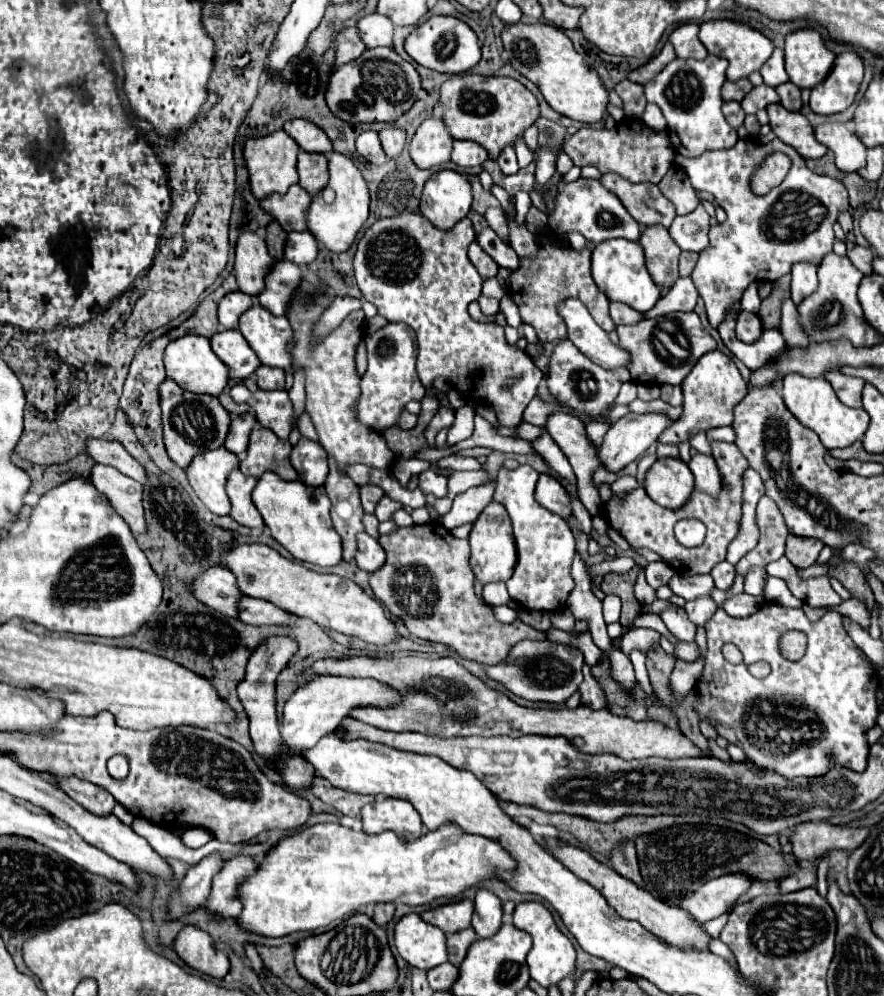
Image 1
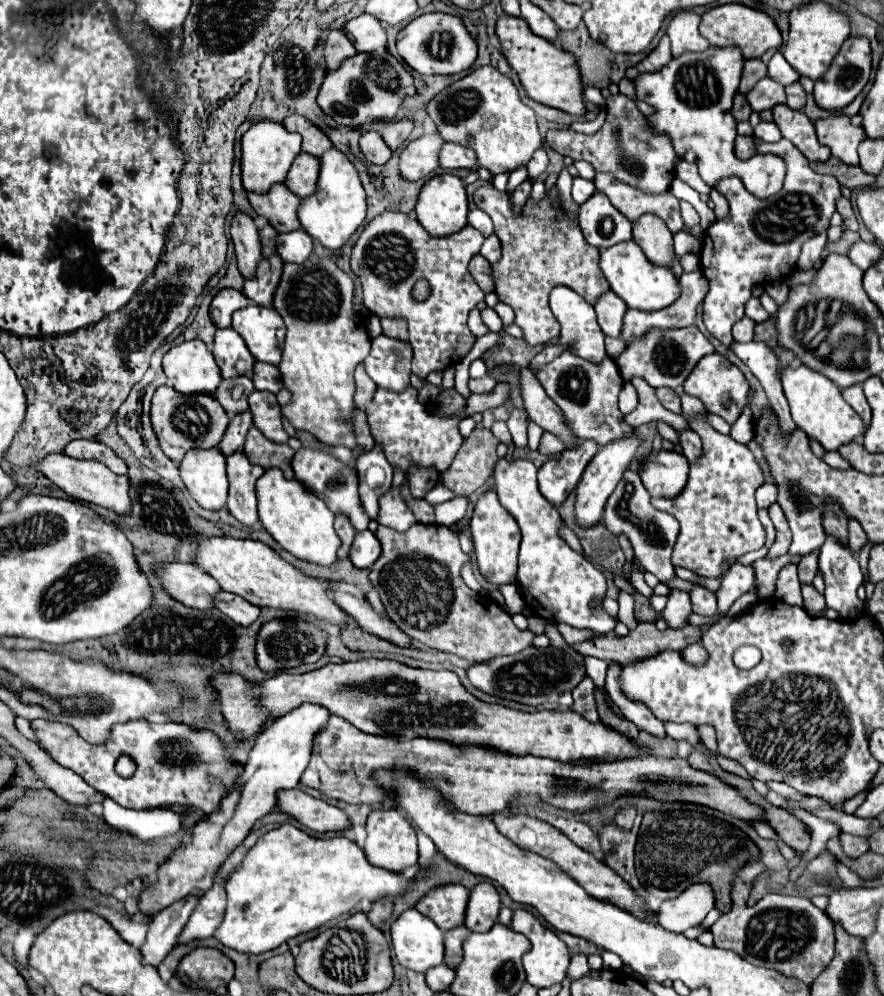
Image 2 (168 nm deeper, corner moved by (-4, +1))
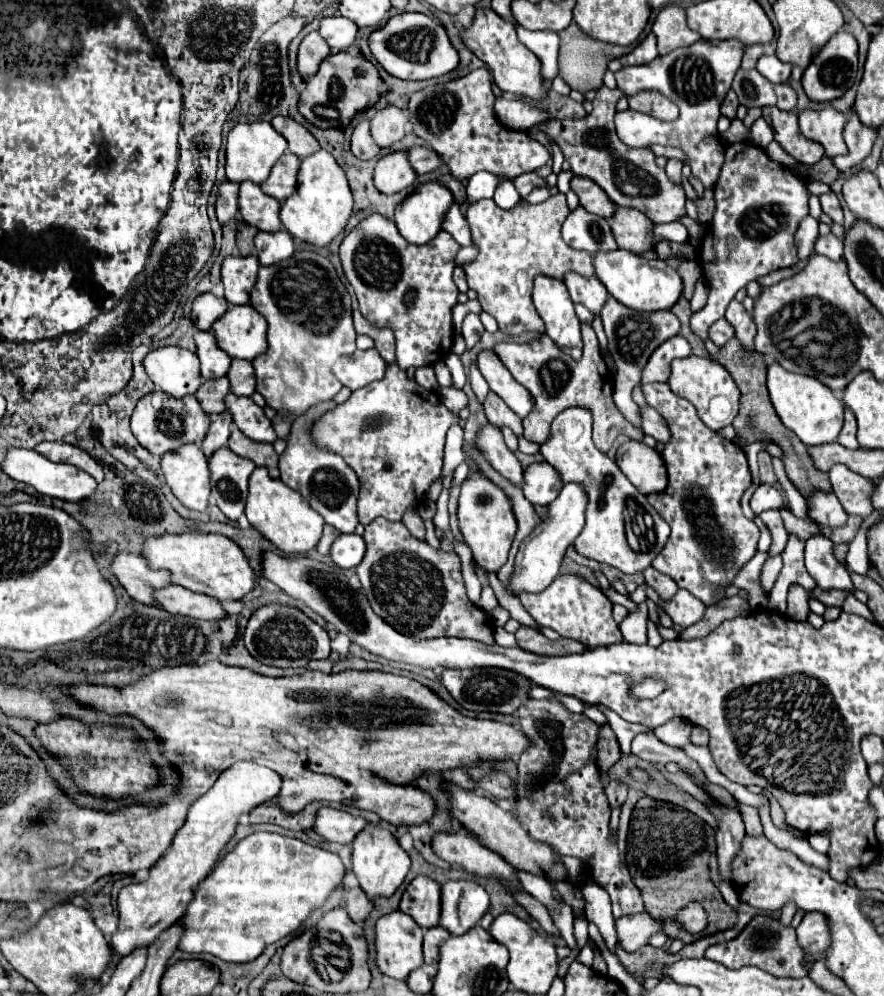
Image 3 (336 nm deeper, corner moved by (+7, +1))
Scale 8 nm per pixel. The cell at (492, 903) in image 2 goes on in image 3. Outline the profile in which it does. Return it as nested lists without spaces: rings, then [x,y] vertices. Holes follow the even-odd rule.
[[[451,880],[441,886],[441,926],[453,936],[477,926],[489,908],[487,892],[469,880]]]

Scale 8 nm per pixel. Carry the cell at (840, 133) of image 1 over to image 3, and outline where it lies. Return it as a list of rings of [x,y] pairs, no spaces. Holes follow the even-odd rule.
[[[823,108],[819,112],[815,110],[803,110],[799,114],[799,126],[801,134],[807,140],[819,142],[825,148],[827,156],[839,156],[847,152],[847,146],[843,142],[843,128],[847,124],[847,116],[837,112],[835,108]]]

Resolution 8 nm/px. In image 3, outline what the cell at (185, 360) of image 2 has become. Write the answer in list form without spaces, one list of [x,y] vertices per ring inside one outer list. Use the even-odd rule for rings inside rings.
[[[165,346],[149,352],[143,366],[155,386],[175,398],[195,394],[203,382],[197,354],[181,346]]]

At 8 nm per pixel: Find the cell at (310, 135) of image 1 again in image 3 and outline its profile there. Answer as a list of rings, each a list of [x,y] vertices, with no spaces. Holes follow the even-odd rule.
[[[275,116],[271,120],[273,128],[285,136],[285,140],[289,142],[289,150],[299,156],[299,158],[307,158],[311,156],[313,152],[319,150],[319,142],[315,140],[315,136],[299,122],[295,122],[293,118],[289,116]]]

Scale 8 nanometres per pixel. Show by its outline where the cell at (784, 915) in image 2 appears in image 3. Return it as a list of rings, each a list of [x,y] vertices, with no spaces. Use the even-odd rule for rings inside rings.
[[[755,914],[749,924],[739,932],[737,938],[713,944],[705,950],[705,958],[725,964],[727,968],[741,968],[741,966],[759,966],[765,972],[781,978],[805,978],[809,970],[809,956],[801,952],[797,944],[797,934],[793,926],[783,926],[779,918],[769,914]]]

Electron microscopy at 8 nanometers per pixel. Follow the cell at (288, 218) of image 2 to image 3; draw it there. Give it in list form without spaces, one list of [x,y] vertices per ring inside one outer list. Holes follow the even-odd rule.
[[[253,182],[239,184],[239,212],[249,226],[255,226],[263,232],[277,232],[283,228],[279,220],[281,202],[265,194]]]

